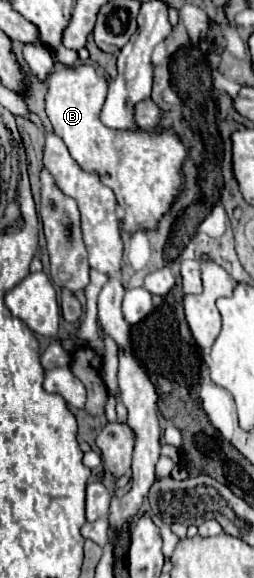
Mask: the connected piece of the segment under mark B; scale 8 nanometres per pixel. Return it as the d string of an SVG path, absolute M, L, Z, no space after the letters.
M90 63L82 65L72 65L72 67L56 67L52 71L52 77L48 81L48 93L46 93L46 115L52 123L54 133L66 143L72 159L88 173L96 173L100 181L110 187L116 195L118 209L120 209L120 227L126 233L136 233L136 231L154 231L160 223L160 219L170 211L170 207L176 203L176 199L182 193L182 183L184 183L184 173L182 165L186 161L186 145L182 137L178 137L172 129L162 127L162 109L156 105L152 97L140 101L134 107L134 121L138 125L136 131L116 131L108 129L100 121L100 111L104 107L108 93L108 79L98 73L98 69Z

